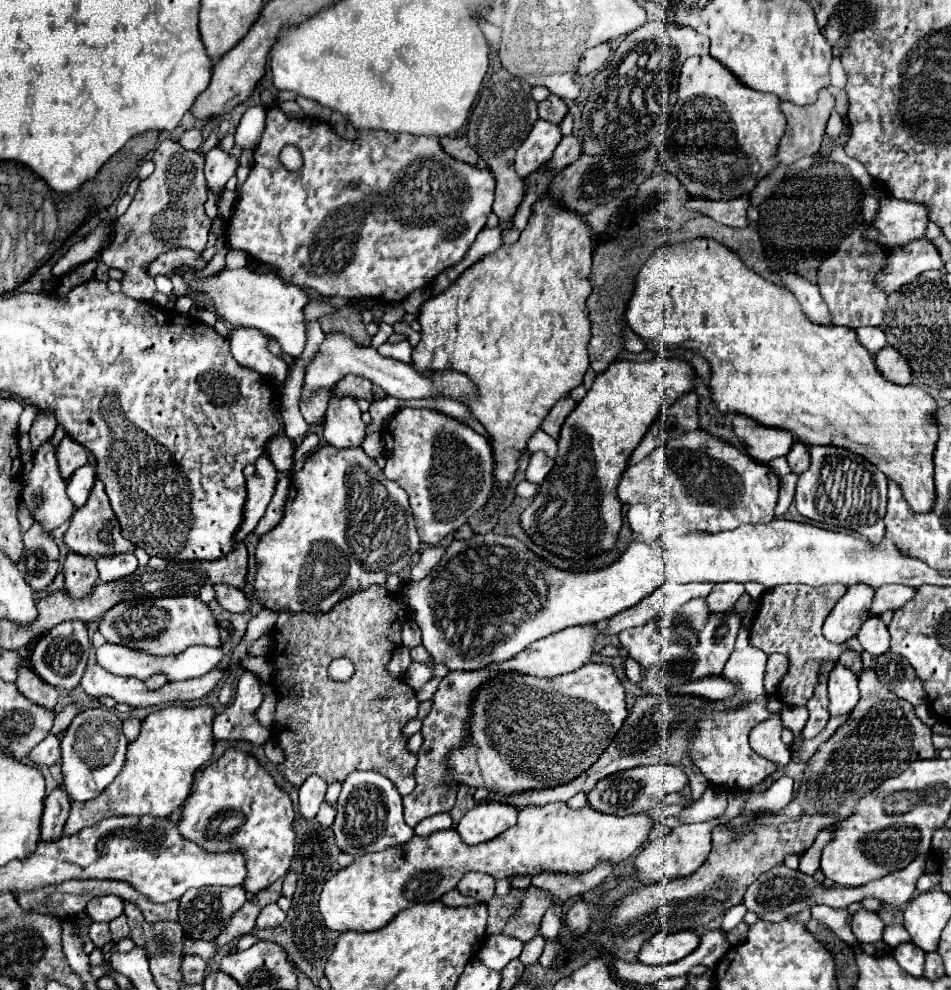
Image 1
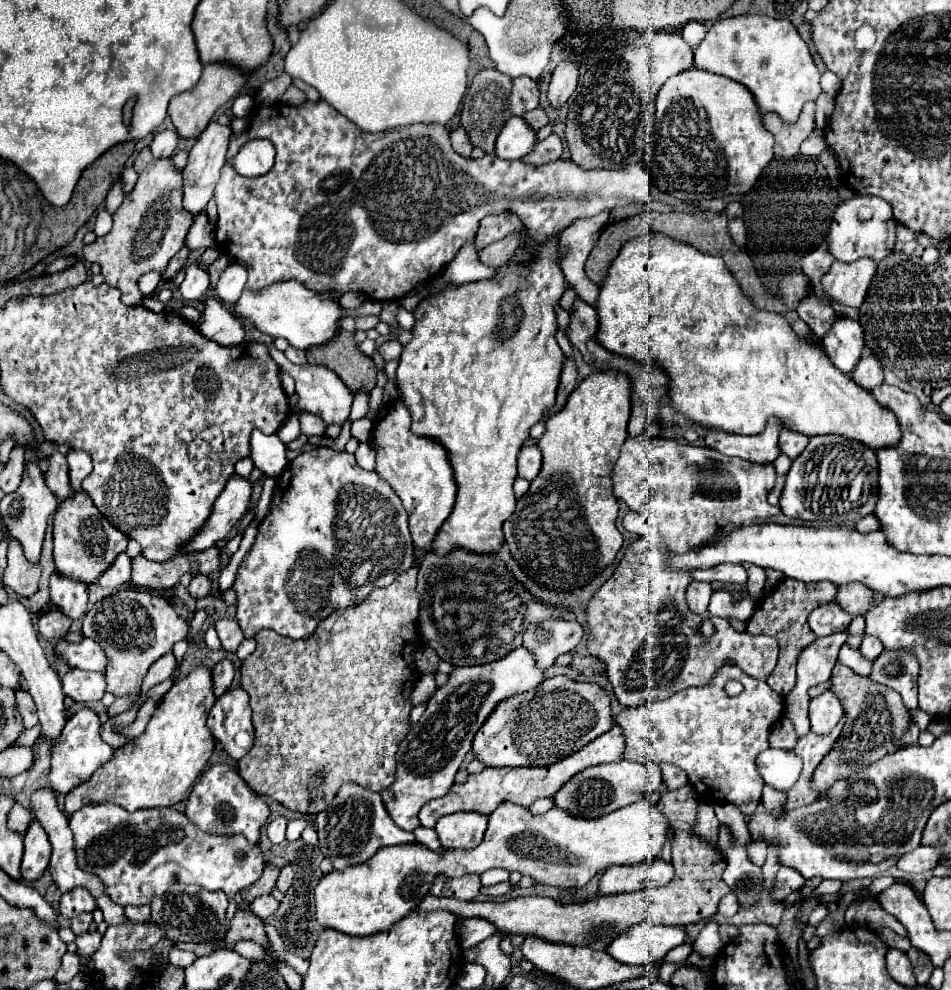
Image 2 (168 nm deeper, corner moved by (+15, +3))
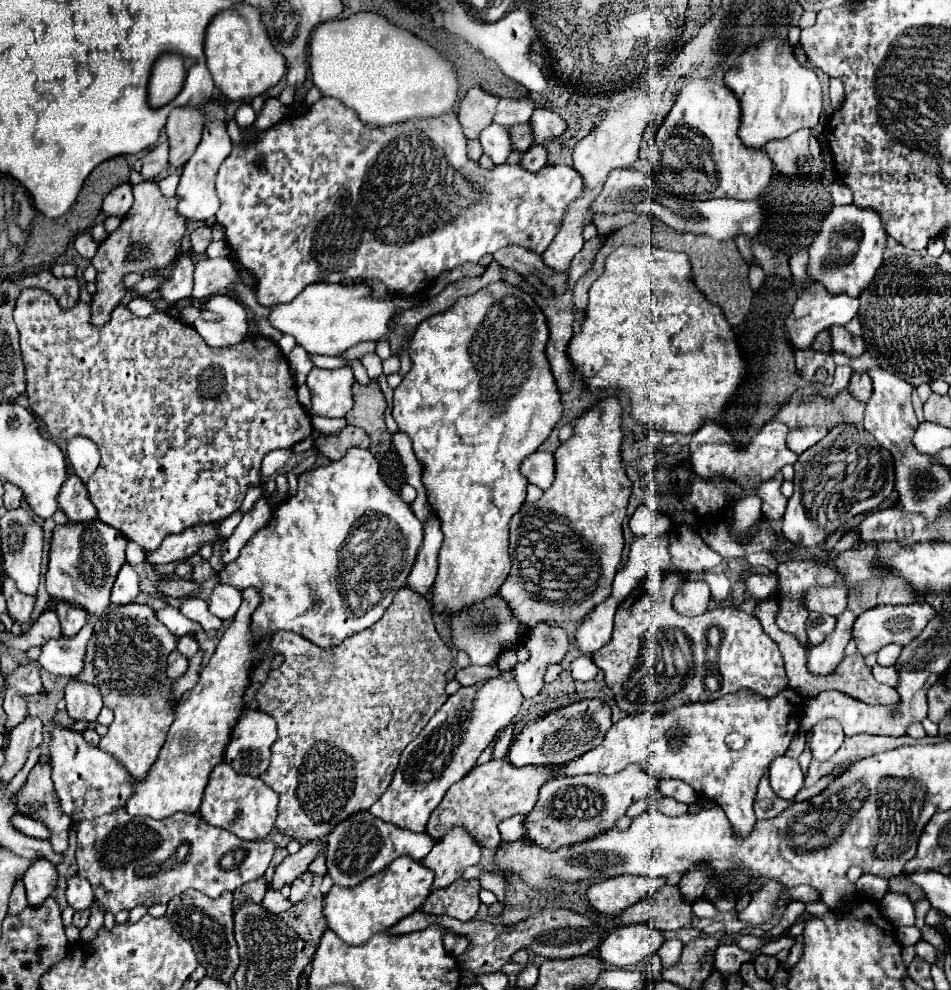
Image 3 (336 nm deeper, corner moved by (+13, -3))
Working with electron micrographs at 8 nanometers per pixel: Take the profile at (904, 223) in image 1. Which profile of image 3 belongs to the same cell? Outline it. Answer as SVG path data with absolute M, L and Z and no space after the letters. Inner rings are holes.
M855 204L833 206L821 226L819 236L809 246L809 276L823 282L825 288L831 288L831 292L847 292L849 296L859 296L881 266L885 248L885 224L875 210L857 208Z

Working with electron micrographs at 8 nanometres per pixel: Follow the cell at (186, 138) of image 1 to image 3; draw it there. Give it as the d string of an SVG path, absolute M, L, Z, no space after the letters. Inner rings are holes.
M169 142L157 144L145 158L143 158L143 178L155 178L159 176L169 164Z

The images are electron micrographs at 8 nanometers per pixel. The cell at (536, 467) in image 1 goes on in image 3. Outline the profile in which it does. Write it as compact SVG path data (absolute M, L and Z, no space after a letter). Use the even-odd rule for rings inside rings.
M533 452L527 460L521 462L521 474L529 484L547 490L555 478L555 460L549 452Z

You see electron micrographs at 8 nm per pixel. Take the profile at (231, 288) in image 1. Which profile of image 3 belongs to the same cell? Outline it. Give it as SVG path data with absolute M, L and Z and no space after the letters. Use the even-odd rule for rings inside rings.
M317 282L307 286L295 300L287 304L277 304L271 308L269 324L283 334L289 334L303 346L309 354L321 356L339 356L347 348L355 346L363 340L381 340L387 336L387 324L391 314L401 308L411 308L413 298L399 298L387 296L385 300L373 300L371 288L357 284L357 286L341 286L341 284L325 284Z

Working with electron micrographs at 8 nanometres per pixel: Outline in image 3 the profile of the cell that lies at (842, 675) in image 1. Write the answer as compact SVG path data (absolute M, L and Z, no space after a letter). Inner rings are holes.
M825 718L813 726L811 752L817 760L829 760L843 744L845 732L835 718Z

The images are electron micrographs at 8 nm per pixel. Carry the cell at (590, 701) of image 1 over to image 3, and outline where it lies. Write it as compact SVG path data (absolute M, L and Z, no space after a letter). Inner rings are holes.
M579 700L571 702L567 706L551 710L543 718L529 720L513 740L509 748L507 762L511 766L547 766L547 764L565 764L579 756L583 756L587 750L597 748L603 742L605 732L611 728L611 708L599 700Z

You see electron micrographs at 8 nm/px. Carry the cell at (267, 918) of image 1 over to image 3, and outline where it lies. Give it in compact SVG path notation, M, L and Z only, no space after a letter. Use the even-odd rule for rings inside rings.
M267 890L265 898L263 898L263 908L267 908L271 914L279 914L279 912L285 912L287 908L291 908L291 902L289 898L283 898L279 892L275 890Z

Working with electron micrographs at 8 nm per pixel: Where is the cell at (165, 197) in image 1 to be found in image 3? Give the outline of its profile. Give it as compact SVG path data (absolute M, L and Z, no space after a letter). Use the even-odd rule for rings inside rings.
M143 180L133 186L133 194L135 202L121 220L121 226L99 244L97 254L91 258L91 264L97 270L97 294L91 302L95 326L105 324L111 310L125 298L127 288L123 280L127 274L165 274L175 264L175 256L179 256L187 232L187 220L177 212L177 196L163 196L159 182Z

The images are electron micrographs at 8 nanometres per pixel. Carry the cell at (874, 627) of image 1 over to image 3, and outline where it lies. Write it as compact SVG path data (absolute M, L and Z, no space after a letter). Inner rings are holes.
M887 644L887 646L883 646L883 648L877 652L877 664L881 664L881 666L893 666L895 660L897 660L897 656L899 656L899 652L901 652L901 648L899 648L897 644Z

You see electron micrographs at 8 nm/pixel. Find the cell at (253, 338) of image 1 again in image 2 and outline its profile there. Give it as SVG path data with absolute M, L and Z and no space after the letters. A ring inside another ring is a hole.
M187 266L185 274L187 276L185 276L183 284L179 286L183 298L191 300L191 302L203 302L209 292L209 274L197 266Z

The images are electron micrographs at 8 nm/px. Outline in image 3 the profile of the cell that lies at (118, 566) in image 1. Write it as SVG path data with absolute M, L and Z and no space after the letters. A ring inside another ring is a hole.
M123 564L123 568L119 570L119 576L113 584L113 590L111 590L111 602L129 604L137 598L137 594L139 594L139 576L129 564Z

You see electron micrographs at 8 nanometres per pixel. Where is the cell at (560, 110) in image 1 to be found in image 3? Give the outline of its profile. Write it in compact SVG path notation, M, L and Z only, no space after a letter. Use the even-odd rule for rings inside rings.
M529 122L513 126L513 128L509 128L509 132L511 132L511 138L513 138L513 148L515 150L527 150L535 144L533 128L529 126Z

